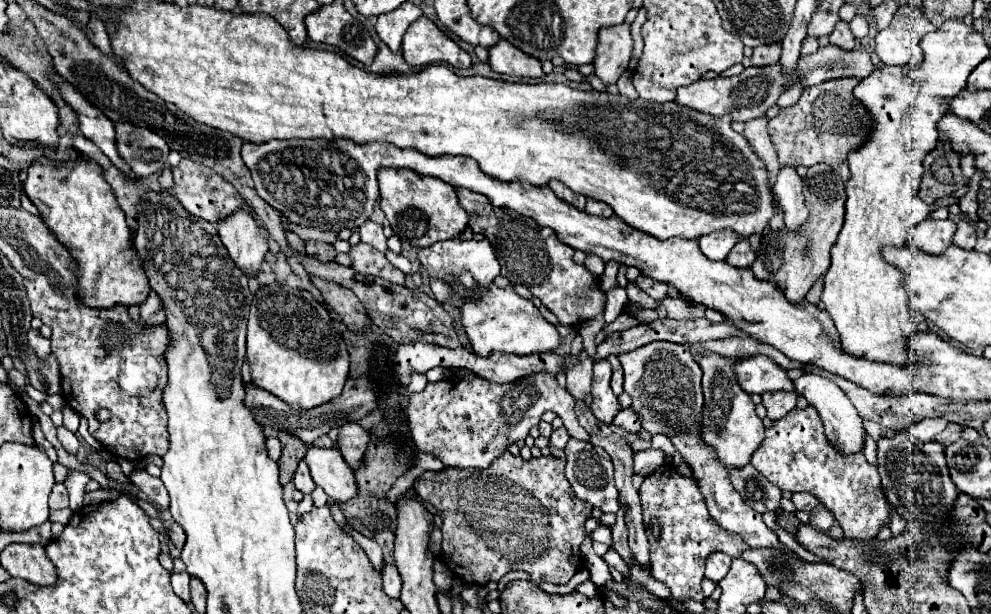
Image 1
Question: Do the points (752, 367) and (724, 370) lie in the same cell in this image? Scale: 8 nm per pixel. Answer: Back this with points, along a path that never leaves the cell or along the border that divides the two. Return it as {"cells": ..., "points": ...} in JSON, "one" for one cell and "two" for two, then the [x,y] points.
{"cells":"two","points":[[737,361],[735,371],[738,379],[738,384],[740,384],[740,386],[746,392],[748,392],[748,394],[751,395]]}

